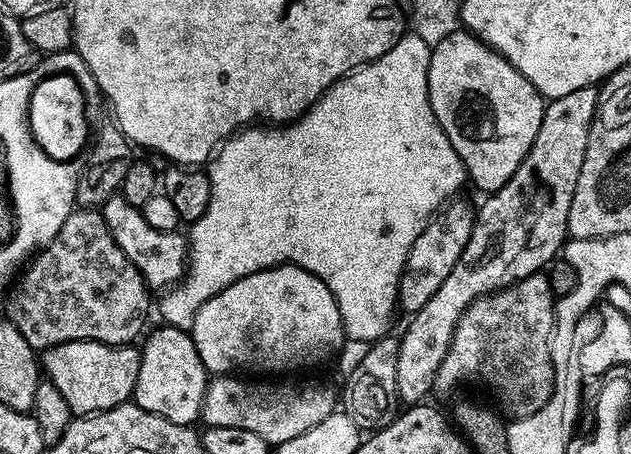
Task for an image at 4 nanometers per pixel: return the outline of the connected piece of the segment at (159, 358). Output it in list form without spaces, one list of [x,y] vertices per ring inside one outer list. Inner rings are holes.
[[[162,324],[140,346],[139,375],[133,388],[132,400],[143,411],[159,415],[176,425],[194,424],[201,416],[201,404],[205,398],[207,374],[195,351],[192,336],[186,330]]]

